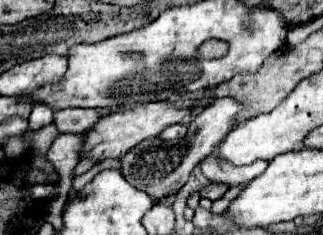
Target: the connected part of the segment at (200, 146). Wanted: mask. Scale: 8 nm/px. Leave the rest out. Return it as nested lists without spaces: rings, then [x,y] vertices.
[[[218,98],[214,104],[202,108],[202,112],[196,114],[196,118],[188,124],[186,138],[180,140],[180,144],[168,144],[168,140],[160,140],[158,136],[152,140],[140,142],[138,146],[134,146],[130,152],[126,152],[120,158],[122,176],[134,188],[150,194],[152,198],[162,200],[176,194],[188,180],[192,168],[200,164],[200,160],[208,156],[216,148],[216,144],[232,130],[234,116],[238,114],[240,108],[242,106],[238,106],[238,102],[234,102],[232,98]]]

